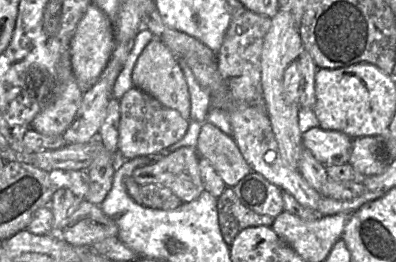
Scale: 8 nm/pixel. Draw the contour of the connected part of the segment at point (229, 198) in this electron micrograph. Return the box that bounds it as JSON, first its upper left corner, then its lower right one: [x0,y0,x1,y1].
[217,187,274,246]

